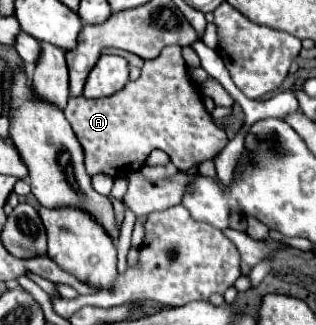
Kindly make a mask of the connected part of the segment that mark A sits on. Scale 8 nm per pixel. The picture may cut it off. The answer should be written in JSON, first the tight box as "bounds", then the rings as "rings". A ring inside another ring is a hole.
{"bounds":[65,47,227,179],"rings":[[[181,47],[164,48],[157,59],[145,61],[137,81],[129,81],[121,91],[103,99],[71,97],[65,117],[83,145],[85,169],[89,175],[105,173],[113,179],[139,171],[153,149],[169,155],[179,171],[187,171],[211,159],[227,145],[227,133],[215,125],[205,111],[195,83],[187,75]]]}

